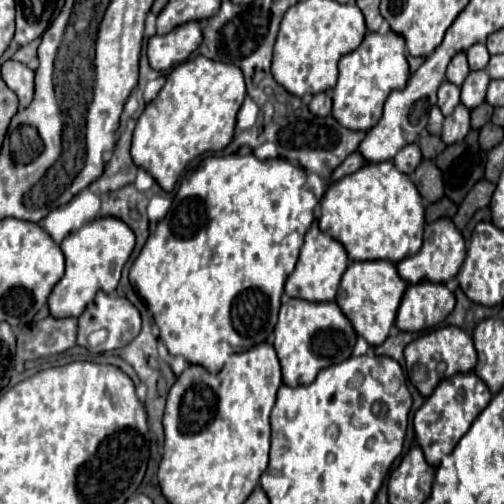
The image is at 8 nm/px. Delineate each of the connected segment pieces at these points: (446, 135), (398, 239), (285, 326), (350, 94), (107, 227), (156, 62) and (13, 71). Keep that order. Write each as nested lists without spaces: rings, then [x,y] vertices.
[[[460,103],[452,115],[448,115],[444,119],[444,127],[442,127],[442,141],[446,145],[452,143],[460,143],[466,133],[470,131],[470,111]]]
[[[390,161],[384,163],[368,163],[362,169],[358,169],[352,175],[346,175],[338,181],[330,181],[324,197],[320,199],[320,231],[328,233],[332,239],[336,239],[348,253],[350,261],[390,261],[398,263],[406,257],[412,257],[420,245],[422,245],[422,233],[424,233],[424,207],[422,199],[410,181],[408,175],[400,173]]]
[[[288,299],[280,307],[280,317],[274,327],[274,349],[282,365],[282,381],[288,387],[310,385],[318,371],[346,361],[356,343],[356,331],[344,317],[340,307],[330,303],[310,303],[304,299]]]
[[[388,31],[386,35],[368,33],[356,51],[340,59],[338,71],[338,89],[332,89],[332,117],[346,129],[368,131],[378,123],[386,97],[392,91],[402,89],[408,81],[410,71],[406,61],[406,45],[394,31]]]
[[[98,217],[92,223],[70,233],[60,243],[60,249],[66,259],[66,273],[58,281],[58,285],[54,285],[48,297],[48,309],[52,317],[78,317],[98,291],[114,293],[122,267],[134,249],[134,233],[124,221],[118,221],[114,217]]]
[[[190,21],[170,31],[168,35],[154,35],[148,39],[148,63],[156,71],[168,71],[184,63],[202,43],[198,21]]]
[[[6,61],[2,65],[2,79],[18,95],[20,107],[28,107],[34,99],[34,71],[18,61]]]

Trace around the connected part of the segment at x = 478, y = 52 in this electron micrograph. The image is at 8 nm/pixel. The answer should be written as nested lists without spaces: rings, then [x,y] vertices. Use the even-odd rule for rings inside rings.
[[[476,43],[476,45],[472,45],[472,47],[466,51],[466,57],[468,57],[468,65],[470,65],[472,71],[486,69],[488,59],[490,59],[488,49],[486,49],[484,43]]]

